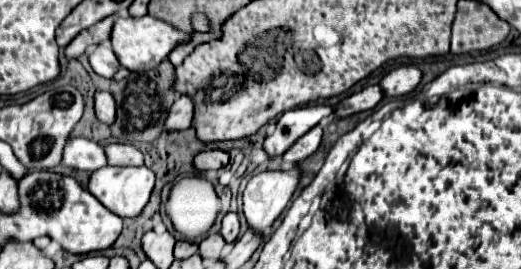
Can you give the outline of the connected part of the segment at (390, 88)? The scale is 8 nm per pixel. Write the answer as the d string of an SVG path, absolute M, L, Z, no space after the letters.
M413 64L399 66L381 80L381 88L383 88L385 96L389 96L389 98L405 96L417 88L417 84L421 82L421 76L423 76L421 70Z

